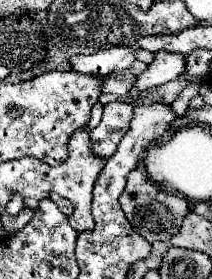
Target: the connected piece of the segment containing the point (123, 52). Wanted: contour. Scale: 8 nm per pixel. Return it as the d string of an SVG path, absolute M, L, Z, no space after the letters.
M110 47L94 55L76 55L70 59L72 69L78 73L92 75L110 75L116 69L128 69L136 61L138 47Z

